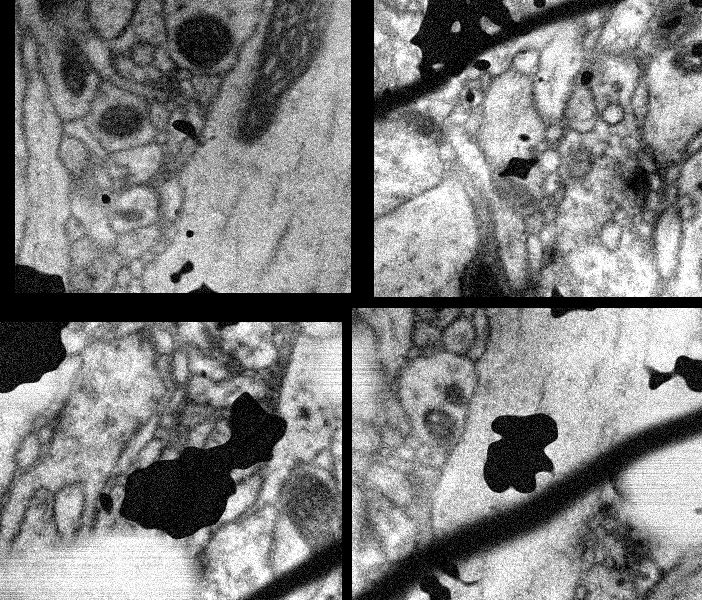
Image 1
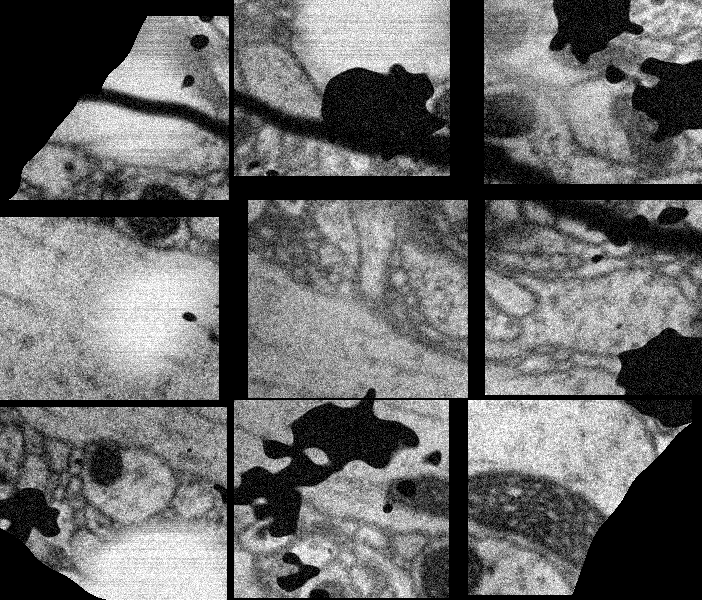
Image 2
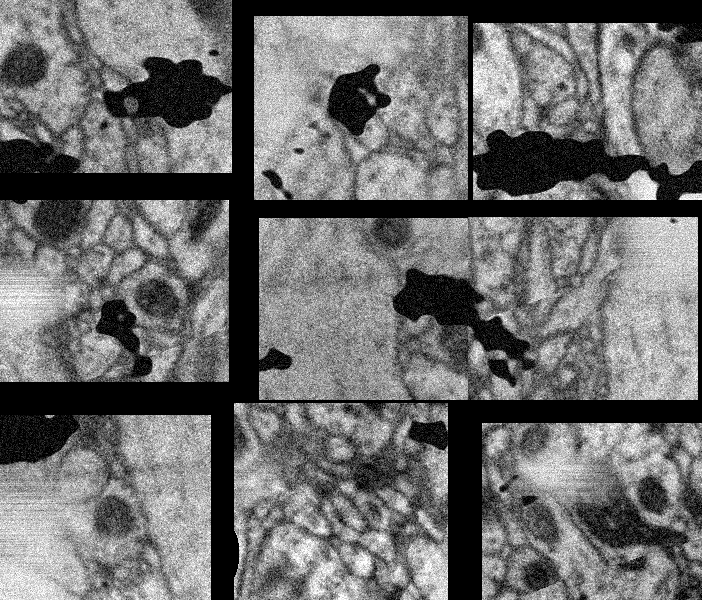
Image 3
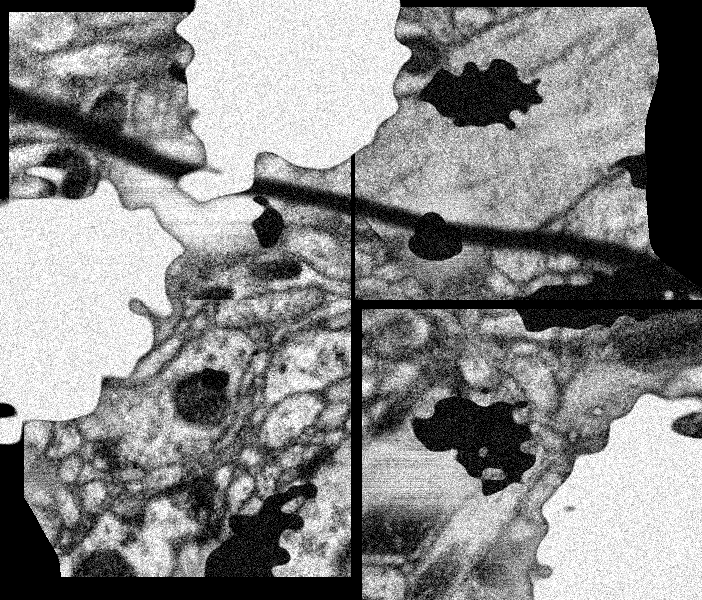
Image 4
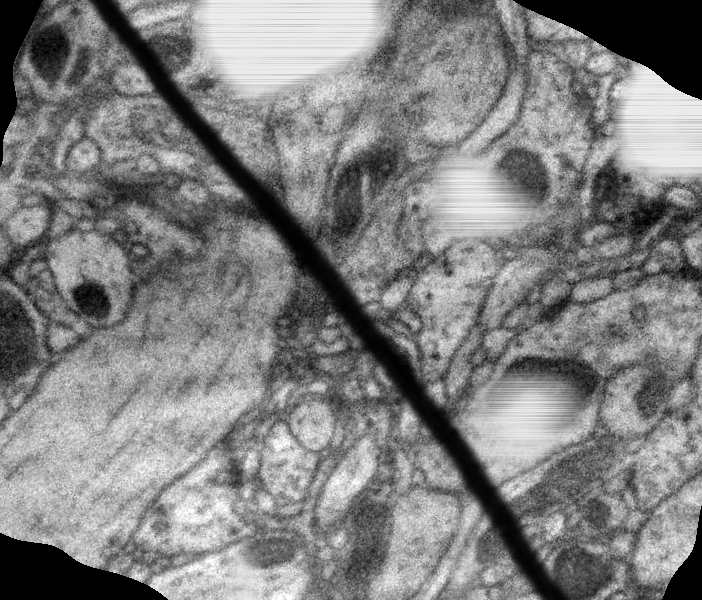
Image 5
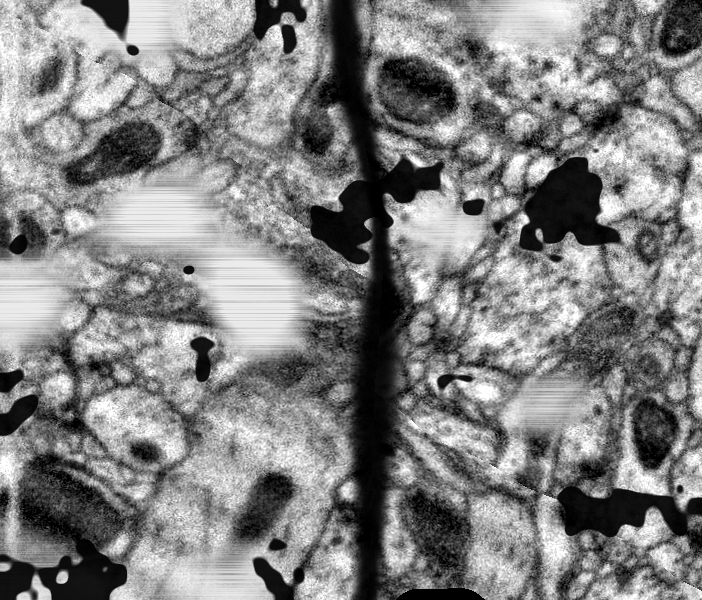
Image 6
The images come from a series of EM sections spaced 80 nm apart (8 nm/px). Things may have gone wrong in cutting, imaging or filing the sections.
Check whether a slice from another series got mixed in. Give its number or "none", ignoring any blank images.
none

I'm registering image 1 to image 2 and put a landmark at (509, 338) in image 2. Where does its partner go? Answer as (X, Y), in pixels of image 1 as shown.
(32, 494)

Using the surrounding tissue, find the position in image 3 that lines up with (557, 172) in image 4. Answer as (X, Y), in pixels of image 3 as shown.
(192, 556)

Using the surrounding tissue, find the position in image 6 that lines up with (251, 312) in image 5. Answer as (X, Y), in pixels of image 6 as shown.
(315, 390)

